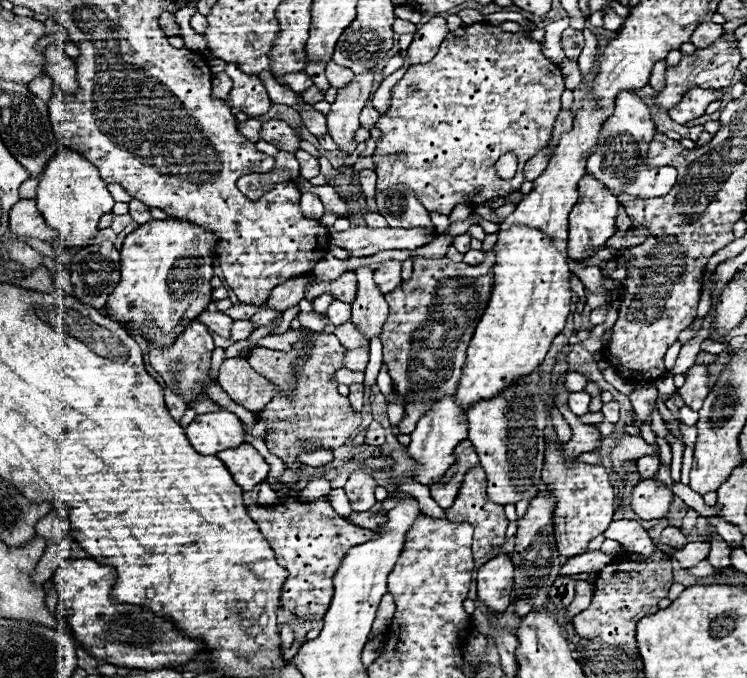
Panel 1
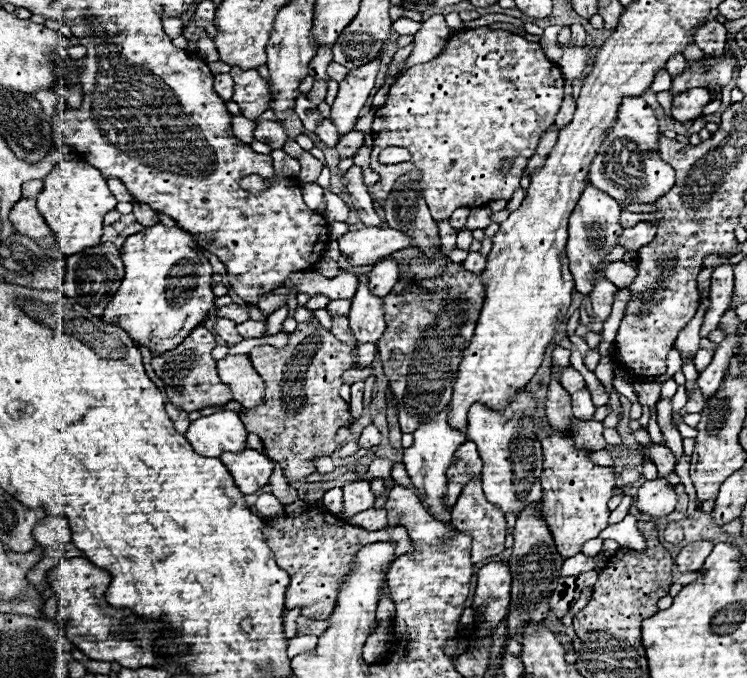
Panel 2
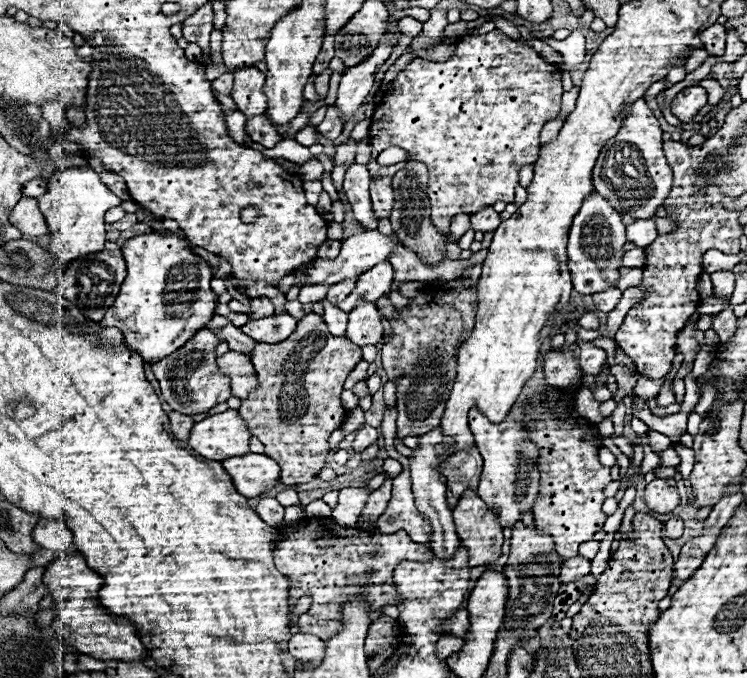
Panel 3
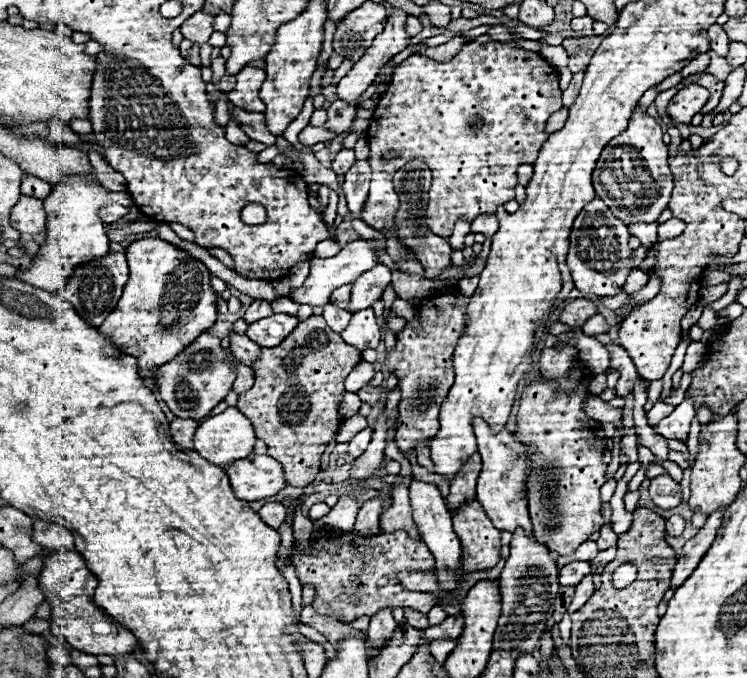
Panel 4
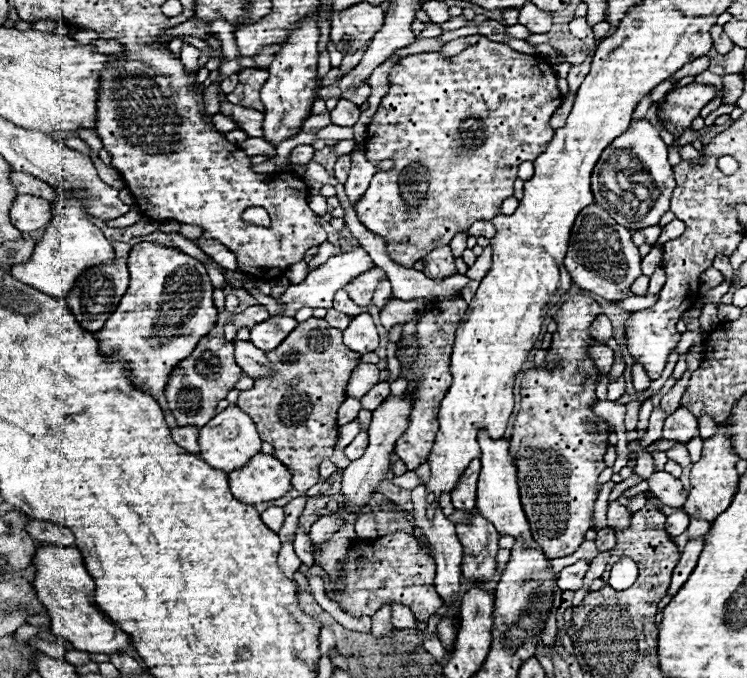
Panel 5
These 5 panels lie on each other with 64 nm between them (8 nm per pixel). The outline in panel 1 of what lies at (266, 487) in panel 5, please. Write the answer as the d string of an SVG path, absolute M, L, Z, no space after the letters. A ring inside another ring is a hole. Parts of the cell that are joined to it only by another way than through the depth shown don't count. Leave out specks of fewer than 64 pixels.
M240 444L238 448L222 450L216 456L226 464L242 490L252 490L256 484L264 482L270 470L266 460L252 448L252 444Z

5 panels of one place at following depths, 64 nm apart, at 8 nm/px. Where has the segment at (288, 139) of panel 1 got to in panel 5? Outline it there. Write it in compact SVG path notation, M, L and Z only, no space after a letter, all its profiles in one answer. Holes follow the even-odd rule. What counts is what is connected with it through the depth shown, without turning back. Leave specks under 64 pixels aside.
M230 102L222 104L222 112L234 120L250 138L264 138L262 132L262 122L264 122L264 114L256 112L256 110L246 110L242 106L234 106Z

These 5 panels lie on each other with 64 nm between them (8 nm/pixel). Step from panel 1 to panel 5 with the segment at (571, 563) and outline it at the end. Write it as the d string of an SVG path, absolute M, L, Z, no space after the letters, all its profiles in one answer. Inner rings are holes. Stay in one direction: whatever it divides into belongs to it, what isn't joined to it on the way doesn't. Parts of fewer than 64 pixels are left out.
M578 560L572 566L566 566L560 576L558 576L558 588L562 590L578 590L582 586L584 574L588 572L588 562L586 560Z

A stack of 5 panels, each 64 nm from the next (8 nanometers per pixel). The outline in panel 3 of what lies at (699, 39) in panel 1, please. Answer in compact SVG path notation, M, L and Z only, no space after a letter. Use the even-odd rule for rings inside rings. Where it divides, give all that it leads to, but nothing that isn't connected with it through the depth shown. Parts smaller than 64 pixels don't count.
M712 24L706 30L700 32L700 40L704 50L710 56L722 56L724 54L724 44L726 44L726 28L724 24Z

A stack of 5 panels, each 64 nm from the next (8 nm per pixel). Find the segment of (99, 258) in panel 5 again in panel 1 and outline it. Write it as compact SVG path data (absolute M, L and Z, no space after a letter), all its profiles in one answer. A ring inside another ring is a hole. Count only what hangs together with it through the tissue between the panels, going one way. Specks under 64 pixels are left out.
M60 148L60 152L48 162L36 188L36 202L44 220L72 246L80 246L88 238L94 238L98 234L100 216L112 212L114 206L114 200L106 188L106 182L102 182L98 168L88 162L82 152L72 148Z

